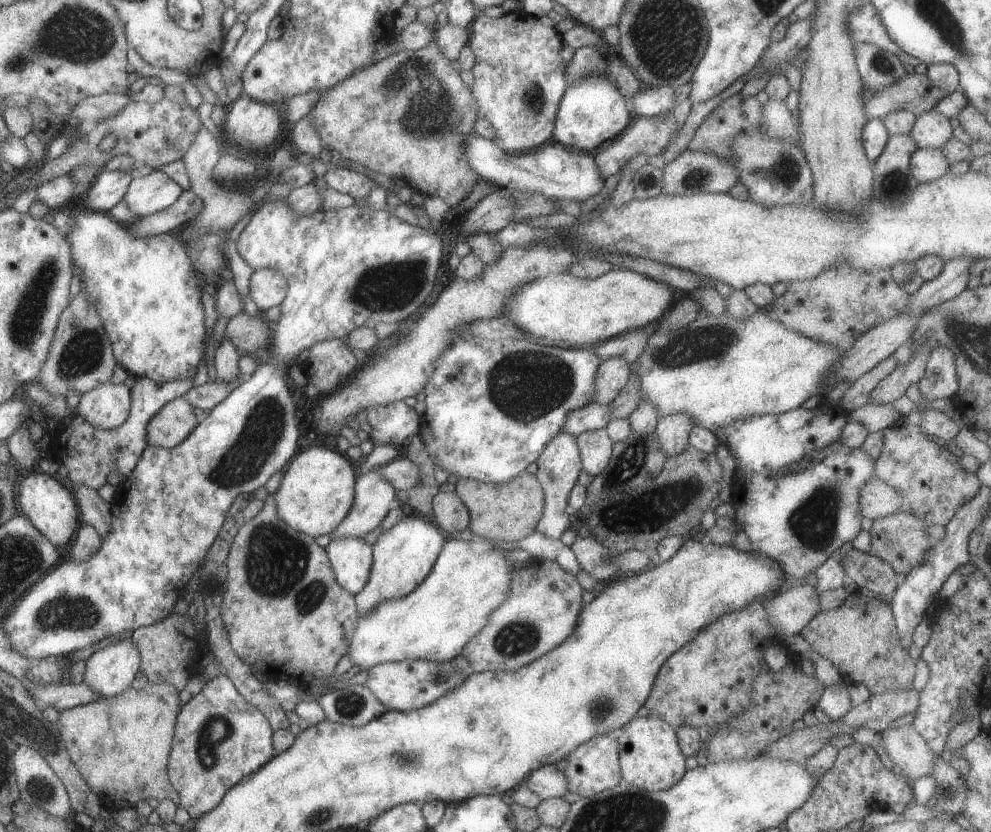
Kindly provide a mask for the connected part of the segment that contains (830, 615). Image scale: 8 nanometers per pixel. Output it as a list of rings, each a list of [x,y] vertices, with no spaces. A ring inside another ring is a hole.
[[[854,592],[846,597],[842,606],[821,610],[799,633],[837,666],[845,681],[864,684],[872,695],[913,689],[915,660],[902,646],[888,599]]]

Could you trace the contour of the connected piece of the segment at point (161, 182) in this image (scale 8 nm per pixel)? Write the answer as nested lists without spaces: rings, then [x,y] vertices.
[[[156,170],[140,178],[134,177],[123,199],[126,200],[134,219],[141,219],[168,208],[183,192],[165,172]]]

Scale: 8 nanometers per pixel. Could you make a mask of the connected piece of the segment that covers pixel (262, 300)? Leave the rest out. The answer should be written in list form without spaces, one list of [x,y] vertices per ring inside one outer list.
[[[261,268],[251,274],[250,296],[261,312],[281,304],[287,295],[287,280],[273,268]]]

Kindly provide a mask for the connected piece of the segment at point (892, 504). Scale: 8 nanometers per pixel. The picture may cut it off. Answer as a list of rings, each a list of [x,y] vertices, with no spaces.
[[[875,475],[861,488],[860,508],[864,517],[876,520],[910,509],[911,506],[905,496],[899,495],[894,488]]]

